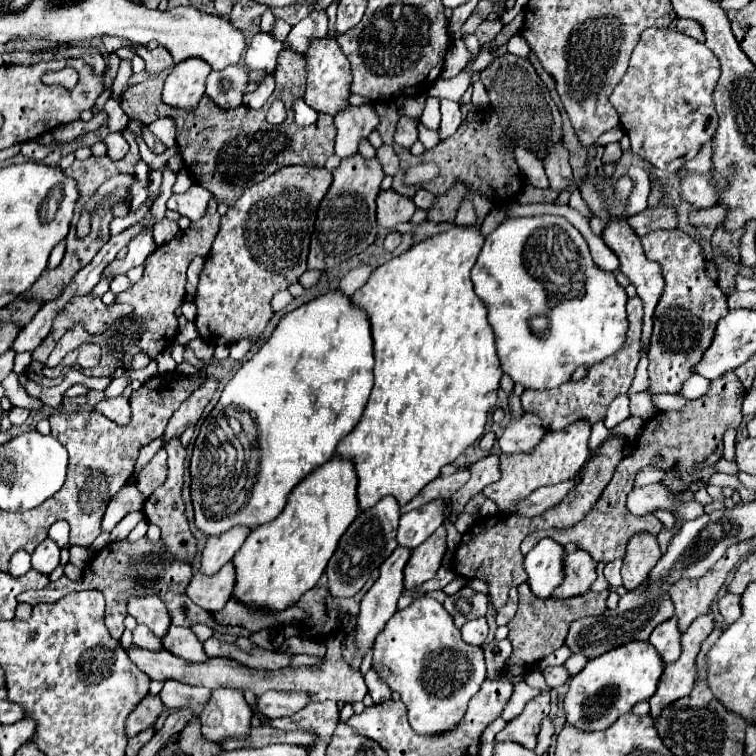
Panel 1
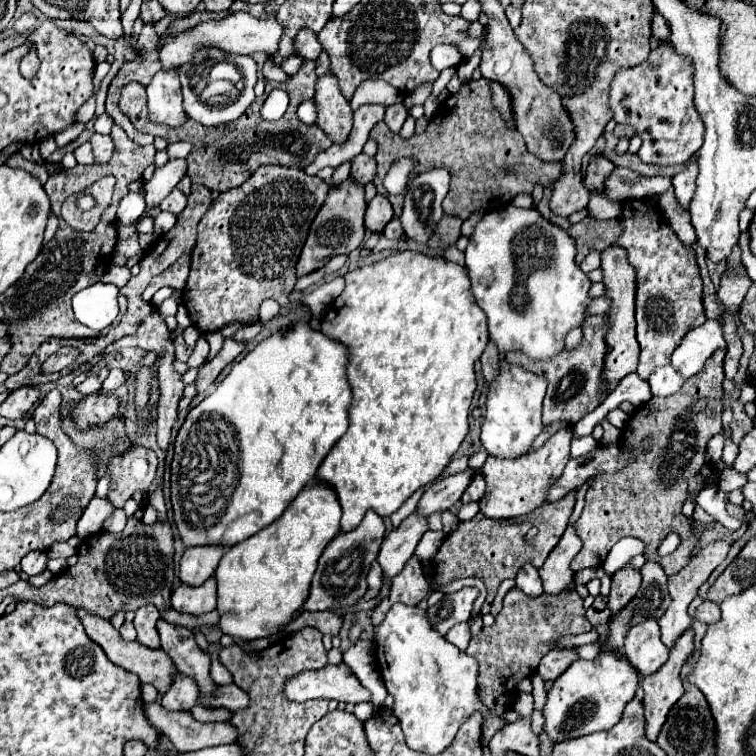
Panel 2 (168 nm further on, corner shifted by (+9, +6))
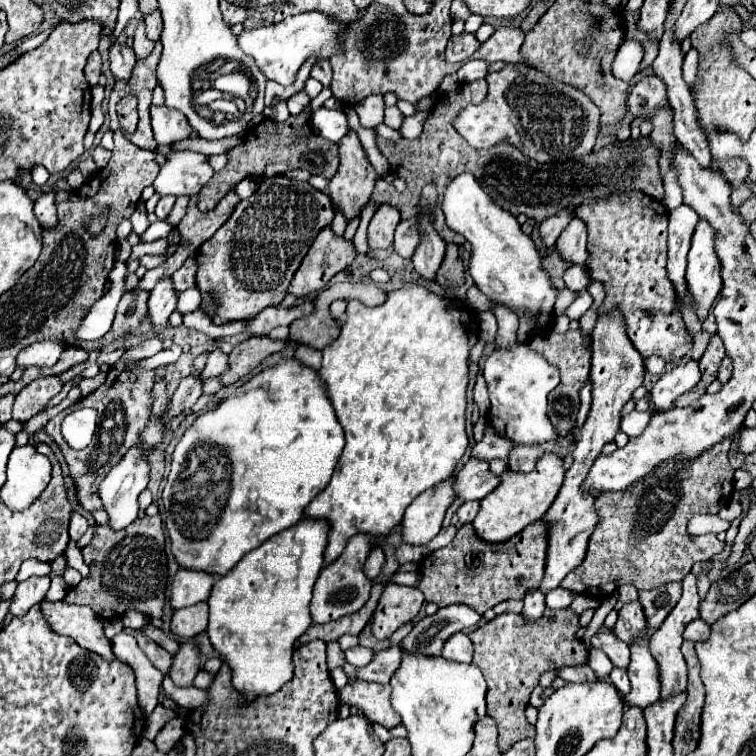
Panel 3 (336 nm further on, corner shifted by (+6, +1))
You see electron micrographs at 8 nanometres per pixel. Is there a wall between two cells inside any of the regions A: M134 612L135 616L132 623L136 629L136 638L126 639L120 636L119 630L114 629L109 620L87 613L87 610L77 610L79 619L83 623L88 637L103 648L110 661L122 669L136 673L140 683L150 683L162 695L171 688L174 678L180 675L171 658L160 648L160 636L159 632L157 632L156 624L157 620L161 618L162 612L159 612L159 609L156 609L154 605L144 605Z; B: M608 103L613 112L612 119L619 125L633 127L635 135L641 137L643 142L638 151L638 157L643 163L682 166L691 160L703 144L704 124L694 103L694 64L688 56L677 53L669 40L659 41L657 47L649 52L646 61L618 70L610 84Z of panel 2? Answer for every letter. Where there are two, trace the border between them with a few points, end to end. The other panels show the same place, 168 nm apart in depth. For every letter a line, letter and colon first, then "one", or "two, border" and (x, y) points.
A: two, border (135, 640), (148, 647), (159, 648)
B: one

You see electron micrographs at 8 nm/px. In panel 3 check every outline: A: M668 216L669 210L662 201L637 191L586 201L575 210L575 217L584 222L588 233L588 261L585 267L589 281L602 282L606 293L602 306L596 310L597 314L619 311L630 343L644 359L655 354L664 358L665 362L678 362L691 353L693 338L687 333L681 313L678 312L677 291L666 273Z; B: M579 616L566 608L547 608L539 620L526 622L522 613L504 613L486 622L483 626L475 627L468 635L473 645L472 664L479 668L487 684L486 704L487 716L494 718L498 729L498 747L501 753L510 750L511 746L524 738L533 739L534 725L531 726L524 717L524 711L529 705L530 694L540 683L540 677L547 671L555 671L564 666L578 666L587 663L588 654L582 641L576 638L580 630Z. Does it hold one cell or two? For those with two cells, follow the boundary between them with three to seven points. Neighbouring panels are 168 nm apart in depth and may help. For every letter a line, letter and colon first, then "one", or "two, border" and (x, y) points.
A: one
B: one

